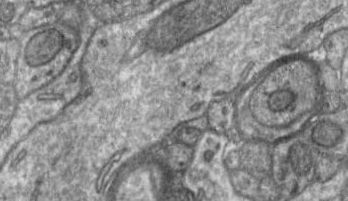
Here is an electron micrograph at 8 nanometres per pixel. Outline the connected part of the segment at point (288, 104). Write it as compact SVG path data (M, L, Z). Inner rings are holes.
M304 61L279 65L261 81L254 91L250 106L255 119L265 126L289 126L305 113L317 109L320 101L320 85L316 68Z

